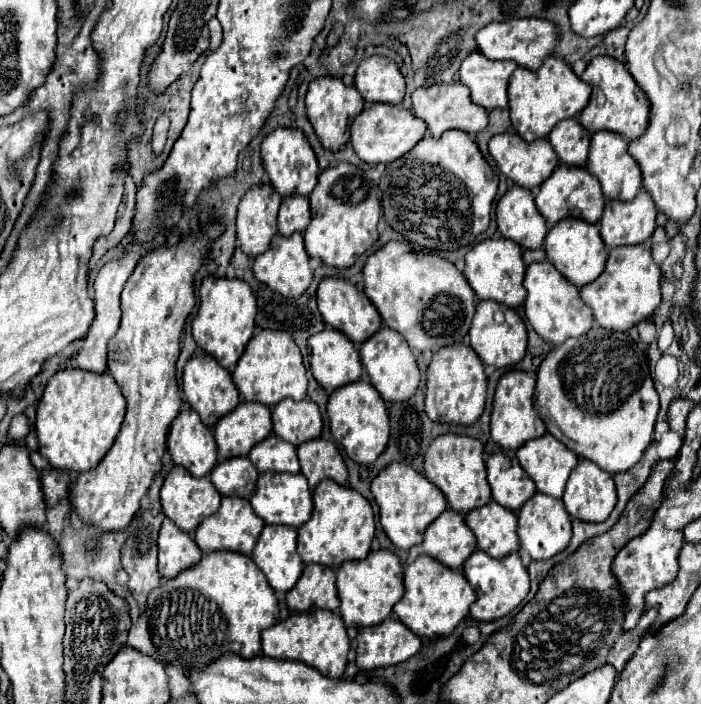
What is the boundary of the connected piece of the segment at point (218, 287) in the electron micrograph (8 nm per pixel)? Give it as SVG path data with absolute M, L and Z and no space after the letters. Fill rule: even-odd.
M207 276L203 278L199 288L199 310L191 324L193 338L197 346L203 348L207 354L211 354L223 368L229 368L241 358L249 338L253 336L255 314L257 314L257 302L247 282L237 278L231 280L231 278Z

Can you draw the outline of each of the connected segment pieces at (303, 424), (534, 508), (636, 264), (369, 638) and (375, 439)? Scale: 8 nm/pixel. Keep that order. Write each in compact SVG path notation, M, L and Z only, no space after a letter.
M289 398L281 400L273 408L271 416L273 416L273 432L285 442L291 442L293 446L317 438L323 428L319 406L309 398L303 398L299 402Z
M537 492L517 514L517 534L521 542L521 550L527 552L533 560L549 560L555 554L563 552L571 540L571 518L565 510L563 500L549 498L541 492Z
M649 244L619 246L611 250L607 266L601 272L601 276L581 288L581 298L593 310L593 318L599 326L625 332L631 326L647 320L659 306L661 302L659 280L661 280L661 270L653 264Z
M389 616L381 624L365 626L357 634L357 666L373 670L399 664L421 648L419 636L409 632L405 624Z
M357 380L337 388L329 396L327 416L329 416L333 438L345 448L351 460L359 464L369 464L369 462L375 462L377 456L385 450L385 444L389 440L387 406L381 400L379 392L367 380Z

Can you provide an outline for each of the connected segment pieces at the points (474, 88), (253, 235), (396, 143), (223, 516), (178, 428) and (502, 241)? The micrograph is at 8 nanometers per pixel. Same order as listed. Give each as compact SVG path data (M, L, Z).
M473 52L463 60L459 78L471 90L475 104L487 110L507 108L507 84L515 68L513 60L489 60L481 52Z
M271 184L253 186L241 200L237 210L237 238L247 256L265 252L277 234L277 210L281 194Z
M369 104L361 114L351 122L351 144L355 154L367 164L389 164L403 154L407 154L425 134L427 126L421 118L413 116L409 110L391 104Z
M225 496L221 500L221 508L213 516L209 516L209 520L203 520L199 524L199 528L195 530L195 542L199 544L203 554L215 552L215 550L233 550L233 552L241 552L241 554L251 554L263 526L265 526L265 522L253 512L247 498Z
M183 410L173 420L173 424L169 428L169 436L167 436L167 450L175 464L187 468L197 478L207 476L213 470L213 466L217 464L217 444L215 444L213 432L209 426L205 426L201 422L197 412L193 412L193 410Z
M489 238L479 244L475 244L467 254L465 254L465 278L477 298L481 300L495 300L499 304L505 304L509 308L515 308L523 304L527 292L523 288L523 276L525 276L525 264L521 258L521 246L515 244L513 240L507 238Z

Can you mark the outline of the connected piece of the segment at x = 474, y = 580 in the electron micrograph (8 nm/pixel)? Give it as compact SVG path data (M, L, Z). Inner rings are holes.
M477 550L463 564L463 574L477 594L477 600L471 606L471 616L475 620L489 622L489 620L497 620L497 618L507 616L515 606L519 606L519 602L529 592L529 574L527 574L525 566L521 564L521 558L517 552L513 552L505 558L491 558L489 554Z

